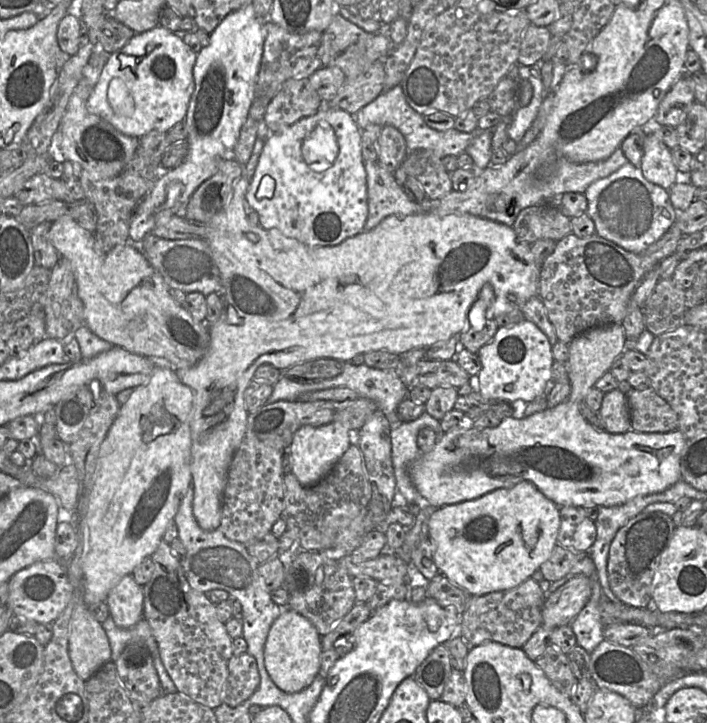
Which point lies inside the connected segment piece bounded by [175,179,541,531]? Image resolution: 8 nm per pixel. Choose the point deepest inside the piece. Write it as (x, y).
(410, 282)

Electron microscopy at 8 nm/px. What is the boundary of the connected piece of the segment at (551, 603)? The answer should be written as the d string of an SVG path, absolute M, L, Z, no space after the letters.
M578 574L546 596L542 608L542 624L556 628L569 625L591 596L587 576Z

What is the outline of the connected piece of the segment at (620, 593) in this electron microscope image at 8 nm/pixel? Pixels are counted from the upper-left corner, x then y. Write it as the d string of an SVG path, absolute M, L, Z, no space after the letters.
M641 512L616 533L608 554L608 583L614 595L624 604L645 608L652 599L652 581L662 553L672 539L675 525L662 512Z

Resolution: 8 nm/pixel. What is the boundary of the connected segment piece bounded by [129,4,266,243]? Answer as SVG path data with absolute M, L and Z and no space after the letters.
M249 4L239 10L236 10L229 15L227 15L217 26L217 28L210 34L209 44L202 48L201 51L197 54L196 62L193 68L193 78L195 83L195 89L192 94L188 111L184 120L184 126L187 130L187 143L188 143L188 153L185 157L184 161L169 170L165 170L155 181L152 189L149 191L149 193L140 201L140 203L137 205L135 213L132 217L132 220L130 222L129 226L129 238L130 243L131 242L140 242L142 241L148 234L152 233L153 228L155 227L156 223L161 218L169 218L170 216L184 216L184 209L190 199L190 197L193 195L193 193L199 188L199 186L208 178L210 178L218 169L218 166L220 162L228 157L230 154L233 153L234 146L238 140L238 137L240 135L240 131L242 126L244 125L248 114L249 109L251 107L254 94L255 94L255 86L257 82L258 72L260 68L261 58L263 54L263 46L264 46L264 33L263 33L263 24L266 19L261 19L255 12L255 9L252 4Z

